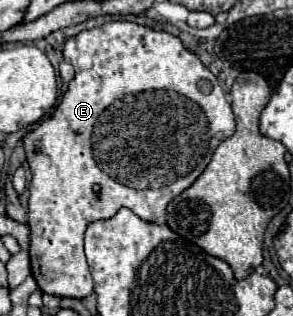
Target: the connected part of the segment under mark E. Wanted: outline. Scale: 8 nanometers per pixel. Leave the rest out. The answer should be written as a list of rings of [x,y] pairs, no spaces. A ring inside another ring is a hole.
[[[107,22],[99,28],[93,30],[83,30],[81,34],[65,40],[63,44],[63,56],[67,62],[73,64],[75,68],[75,78],[69,82],[67,92],[61,98],[61,104],[57,106],[57,110],[53,112],[51,118],[43,120],[35,130],[27,132],[23,136],[23,146],[26,154],[26,162],[29,162],[31,168],[31,184],[29,184],[29,228],[31,228],[31,248],[29,248],[29,256],[31,256],[31,274],[37,280],[39,288],[47,294],[53,296],[71,296],[71,298],[87,298],[93,292],[93,278],[89,272],[89,266],[85,262],[85,254],[83,254],[83,232],[85,226],[89,222],[101,220],[101,218],[111,218],[115,216],[115,212],[119,208],[131,208],[137,216],[141,216],[143,220],[161,220],[165,214],[167,204],[181,194],[183,190],[187,190],[205,170],[205,166],[209,164],[213,150],[235,132],[235,116],[231,112],[231,104],[225,98],[225,92],[221,90],[217,78],[201,64],[201,60],[187,52],[185,46],[181,44],[181,40],[177,36],[171,36],[167,32],[161,30],[153,30],[147,26],[139,26],[133,22]],[[93,184],[99,186],[99,192],[93,190]]]

